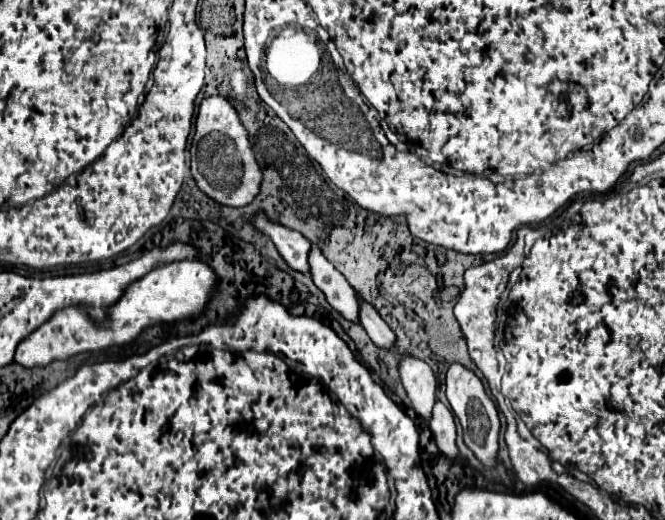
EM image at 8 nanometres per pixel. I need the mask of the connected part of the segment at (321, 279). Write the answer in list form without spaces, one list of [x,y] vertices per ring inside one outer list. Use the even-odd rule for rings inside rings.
[[[313,247],[311,249],[311,277],[313,283],[325,293],[327,303],[341,313],[347,321],[359,323],[359,299],[355,297],[357,293],[351,289],[351,285],[347,283],[347,279],[335,271],[335,267],[331,267],[327,263],[327,259],[323,259],[323,253]]]

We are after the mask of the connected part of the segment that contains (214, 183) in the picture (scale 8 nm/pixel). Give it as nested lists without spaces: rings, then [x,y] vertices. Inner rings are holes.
[[[215,97],[203,99],[199,107],[197,131],[191,145],[191,175],[197,181],[197,187],[215,203],[245,207],[259,195],[263,173],[253,155],[247,129],[241,125],[235,107],[225,97]]]

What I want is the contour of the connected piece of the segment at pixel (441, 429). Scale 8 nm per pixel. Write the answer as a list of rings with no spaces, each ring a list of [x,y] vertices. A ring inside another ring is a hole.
[[[439,401],[435,403],[435,415],[431,417],[431,433],[435,437],[435,443],[441,451],[441,455],[445,455],[449,461],[457,461],[459,459],[459,449],[455,445],[455,421],[451,411]]]

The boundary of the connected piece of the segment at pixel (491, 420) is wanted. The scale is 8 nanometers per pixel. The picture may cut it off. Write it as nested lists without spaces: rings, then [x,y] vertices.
[[[453,363],[447,371],[447,399],[451,403],[453,413],[461,421],[465,445],[475,453],[475,457],[483,463],[485,469],[495,469],[497,455],[499,455],[501,421],[499,421],[499,411],[497,411],[493,399],[485,395],[485,387],[483,387],[481,379],[473,371],[469,371],[467,367]]]

